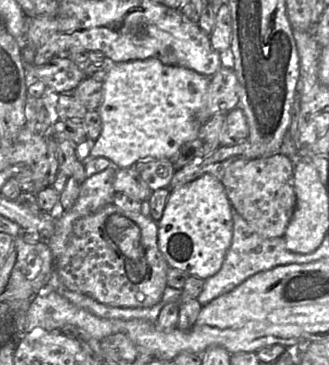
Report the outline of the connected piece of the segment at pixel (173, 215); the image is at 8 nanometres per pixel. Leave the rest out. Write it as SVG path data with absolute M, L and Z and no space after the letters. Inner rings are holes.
M211 174L170 190L158 221L158 246L169 267L206 280L222 267L233 236L233 208L221 181Z

